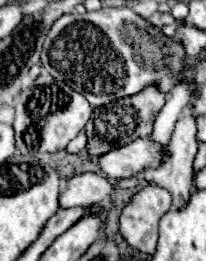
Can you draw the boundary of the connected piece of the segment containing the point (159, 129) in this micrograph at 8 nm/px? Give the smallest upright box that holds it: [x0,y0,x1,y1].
[152,82,190,144]

